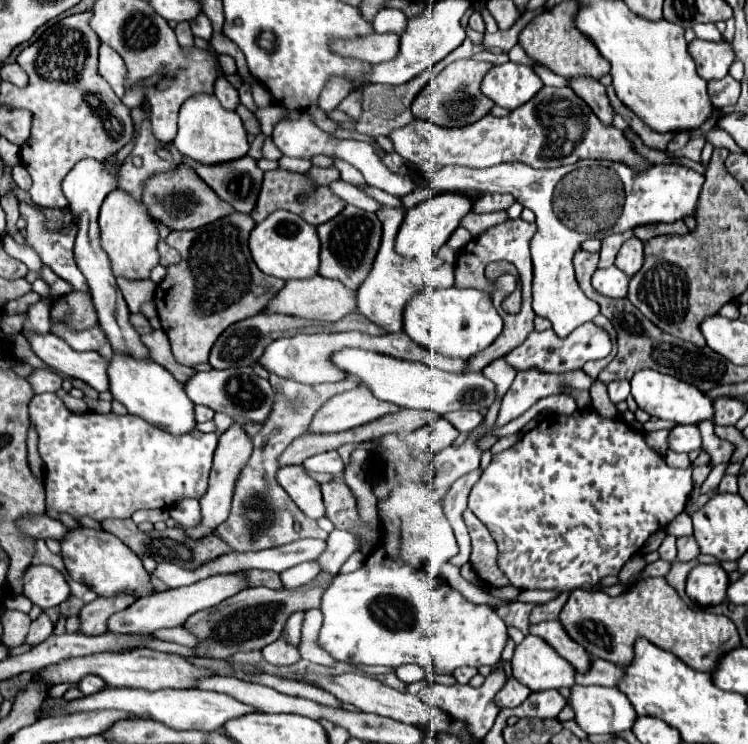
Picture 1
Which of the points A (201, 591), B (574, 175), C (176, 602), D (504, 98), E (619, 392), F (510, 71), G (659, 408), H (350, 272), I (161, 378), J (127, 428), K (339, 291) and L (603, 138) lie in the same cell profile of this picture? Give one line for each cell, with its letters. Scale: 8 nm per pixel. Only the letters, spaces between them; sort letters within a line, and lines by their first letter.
A C
B
D F
E
G
H
I
J
K
L

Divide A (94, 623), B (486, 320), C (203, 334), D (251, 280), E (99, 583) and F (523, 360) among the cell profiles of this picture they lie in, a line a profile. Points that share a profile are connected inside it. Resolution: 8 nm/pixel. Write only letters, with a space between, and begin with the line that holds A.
A
B
C D
E
F

